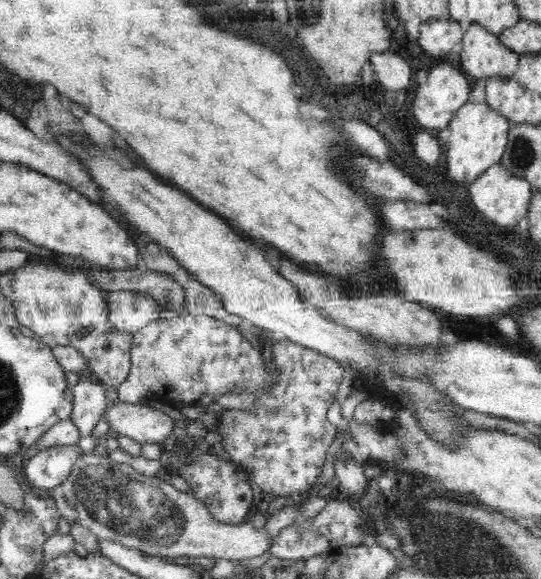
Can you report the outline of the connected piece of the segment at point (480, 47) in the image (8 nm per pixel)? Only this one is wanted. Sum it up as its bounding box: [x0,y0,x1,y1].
[454,24,520,80]

